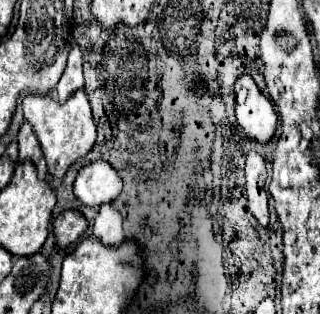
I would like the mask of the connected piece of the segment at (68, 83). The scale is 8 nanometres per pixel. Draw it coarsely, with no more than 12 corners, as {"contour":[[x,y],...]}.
{"contour":[[73,46],[65,72],[55,88],[63,104],[83,88],[81,50]]}

